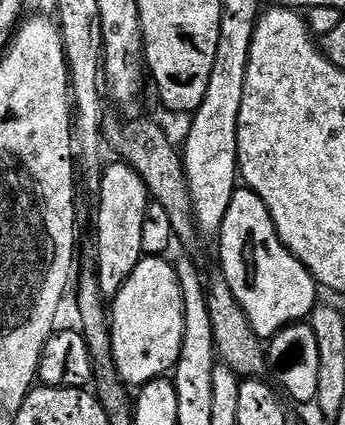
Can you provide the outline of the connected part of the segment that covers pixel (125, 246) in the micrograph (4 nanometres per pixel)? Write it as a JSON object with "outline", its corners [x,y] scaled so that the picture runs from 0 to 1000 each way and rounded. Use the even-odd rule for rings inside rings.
{"outline":[[[333,381],[296,398],[281,426],[287,492],[275,499],[275,614],[287,671],[301,701],[330,701],[362,673],[374,645],[397,635],[414,609],[409,548],[420,541],[420,494],[432,464],[420,428],[365,381]]]}

